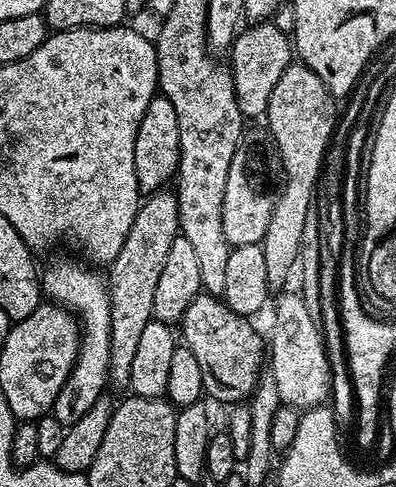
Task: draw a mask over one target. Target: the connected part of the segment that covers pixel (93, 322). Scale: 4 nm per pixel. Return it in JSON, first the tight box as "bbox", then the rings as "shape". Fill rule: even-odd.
{"bbox":[42,259,110,425],"shape":[[[56,259],[42,271],[42,291],[51,302],[67,307],[78,316],[82,324],[80,352],[76,354],[74,365],[62,385],[58,389],[58,397],[54,401],[51,414],[65,425],[80,420],[90,405],[105,394],[104,386],[109,386],[108,354],[110,353],[110,297],[108,285],[103,274],[100,275],[95,266],[87,262],[75,263],[72,259]]]}

